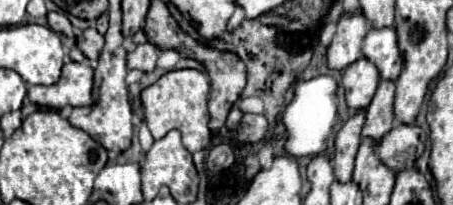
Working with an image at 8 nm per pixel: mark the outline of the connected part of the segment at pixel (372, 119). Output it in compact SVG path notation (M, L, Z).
M389 79L379 81L377 93L371 105L367 107L367 121L363 127L363 137L371 137L379 143L379 139L395 125L393 95L395 95L395 81L389 81Z

